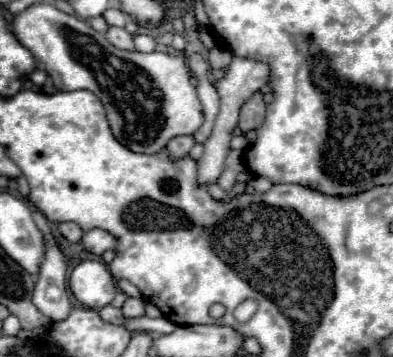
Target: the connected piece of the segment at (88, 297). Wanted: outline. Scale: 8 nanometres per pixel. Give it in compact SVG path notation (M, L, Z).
M82 261L70 273L70 291L82 307L102 309L118 293L116 281L102 261Z

